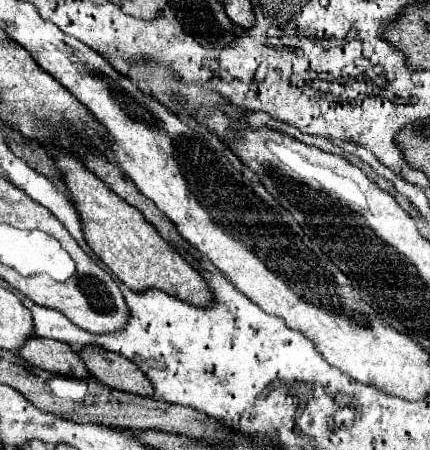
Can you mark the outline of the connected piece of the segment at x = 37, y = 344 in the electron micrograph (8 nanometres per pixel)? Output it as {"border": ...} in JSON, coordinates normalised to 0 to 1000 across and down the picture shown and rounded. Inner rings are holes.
{"border":[[[74,749],[74,758],[65,758],[56,776],[47,776],[47,789],[70,811],[88,811],[88,820],[102,820],[144,838],[172,838],[172,842],[214,838],[195,802],[186,798],[186,789],[172,784],[163,767],[126,753]]]}

